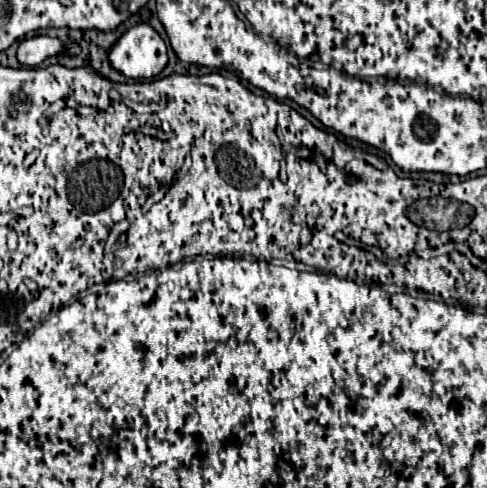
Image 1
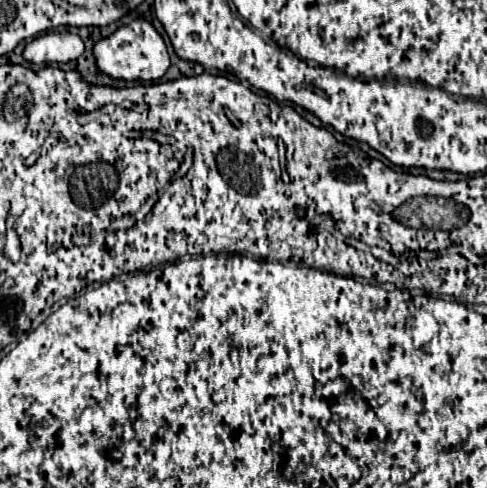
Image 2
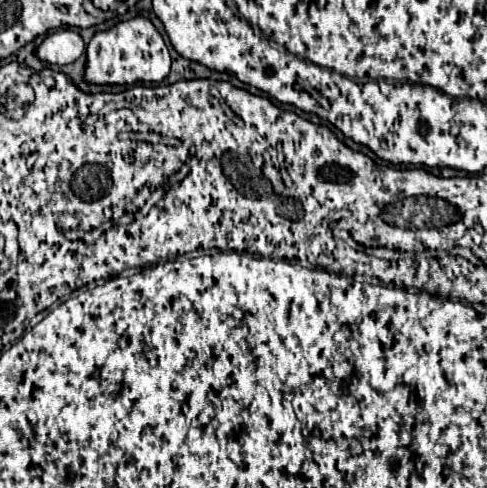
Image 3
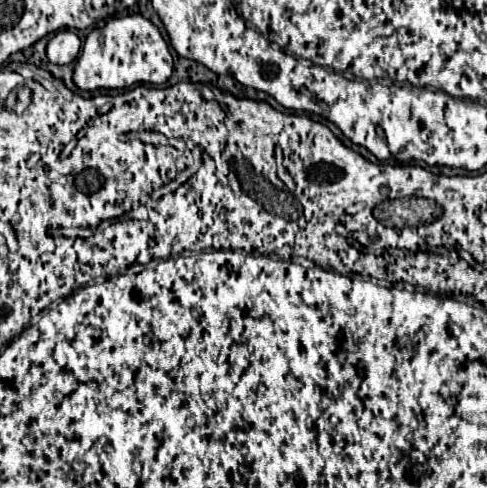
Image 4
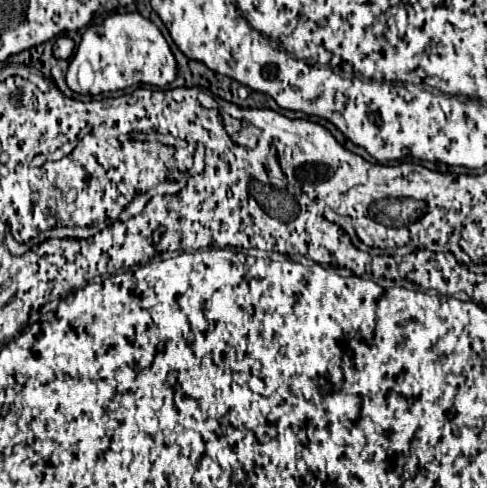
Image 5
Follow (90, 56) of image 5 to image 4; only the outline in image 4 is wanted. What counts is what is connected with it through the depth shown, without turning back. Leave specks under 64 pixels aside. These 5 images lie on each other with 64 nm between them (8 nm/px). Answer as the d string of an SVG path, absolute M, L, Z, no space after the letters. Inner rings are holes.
M141 14L114 17L104 28L94 28L76 58L72 74L80 90L120 90L132 84L164 84L172 76L172 56L158 28Z

